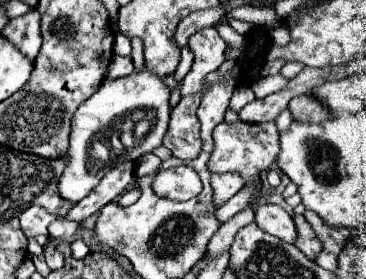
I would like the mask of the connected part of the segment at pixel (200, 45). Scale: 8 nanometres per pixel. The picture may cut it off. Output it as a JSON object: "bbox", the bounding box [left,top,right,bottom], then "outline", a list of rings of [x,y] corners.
{"bbox":[181,28,229,96],"outline":[[[203,28],[201,32],[195,32],[195,36],[189,40],[189,46],[195,52],[195,62],[181,84],[181,96],[201,92],[205,76],[219,70],[219,66],[227,60],[225,52],[229,48],[215,28]]]}

